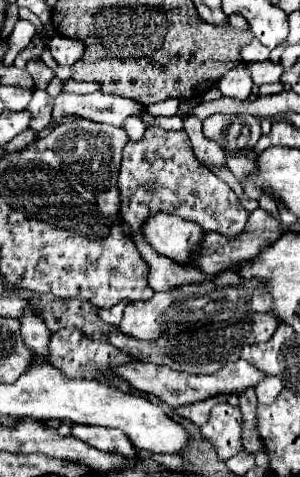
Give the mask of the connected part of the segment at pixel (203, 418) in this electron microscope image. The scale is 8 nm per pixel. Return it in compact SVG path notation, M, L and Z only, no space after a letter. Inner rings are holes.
M214 396L214 400L204 400L204 402L198 402L198 404L188 404L188 406L180 406L176 412L190 420L192 424L196 426L204 426L208 422L208 416L210 416L210 410L218 404L218 402L226 402L228 396Z

